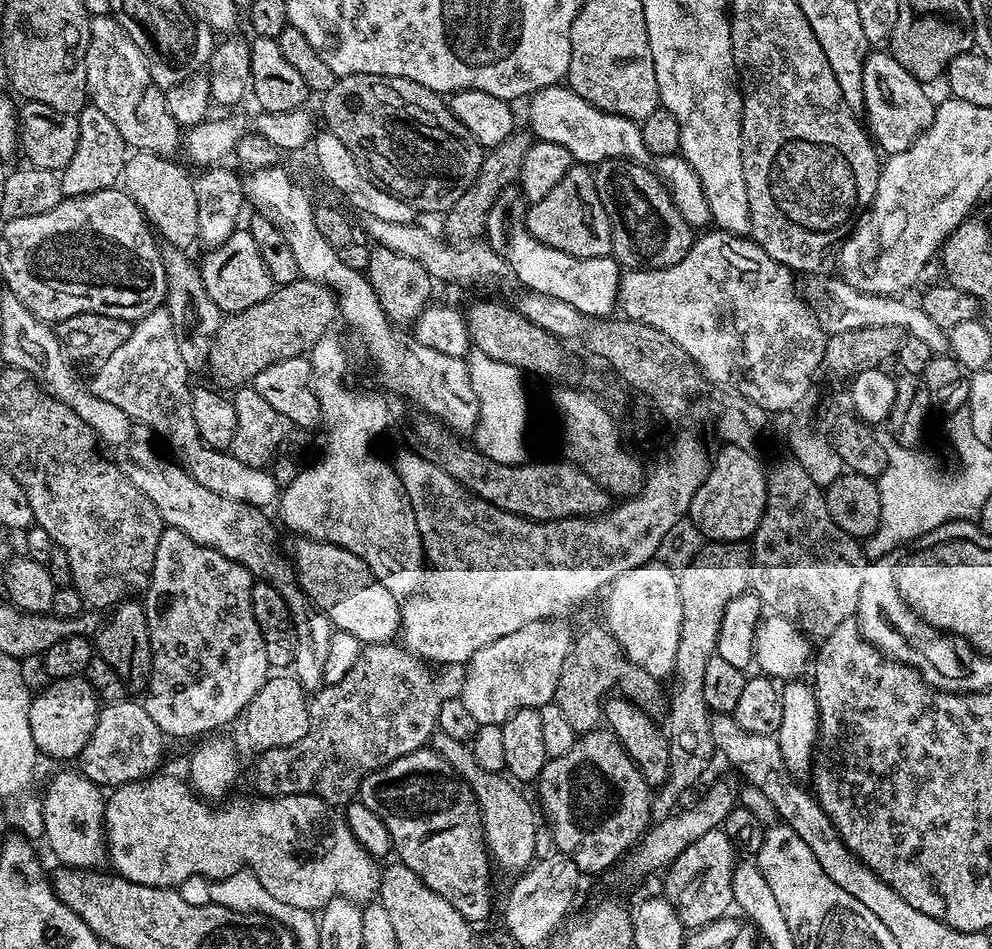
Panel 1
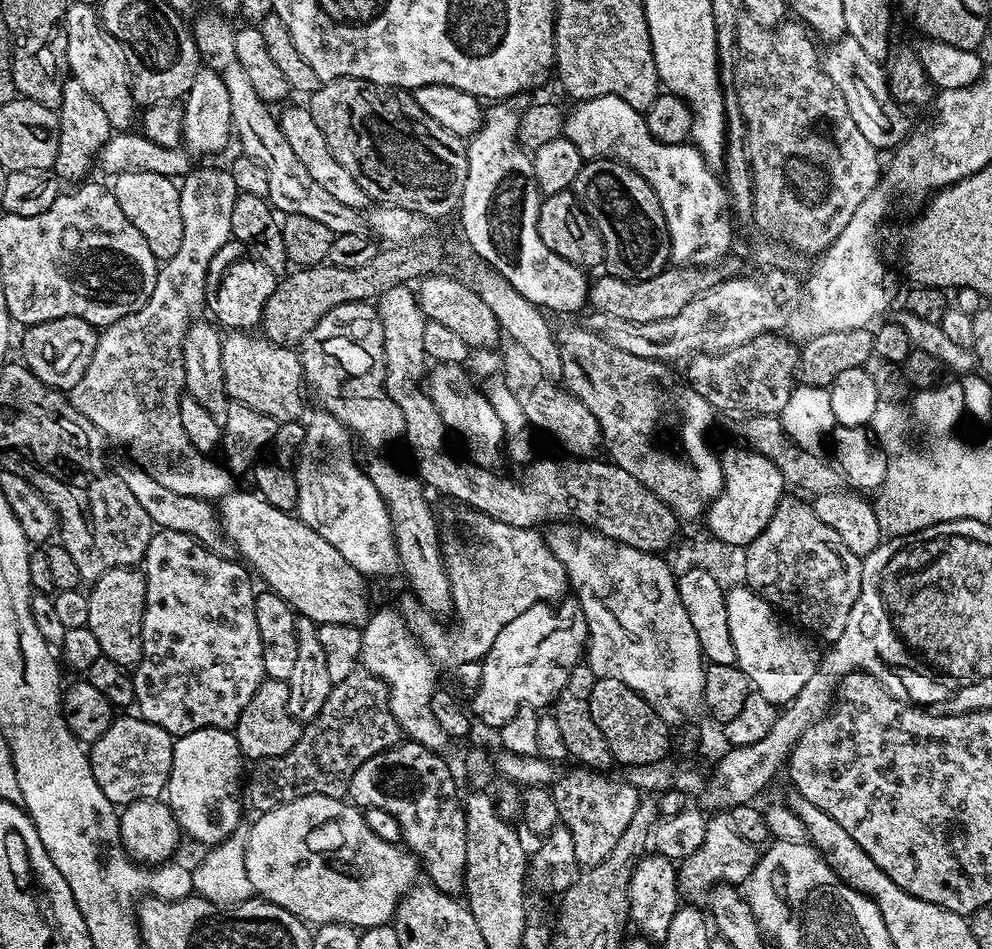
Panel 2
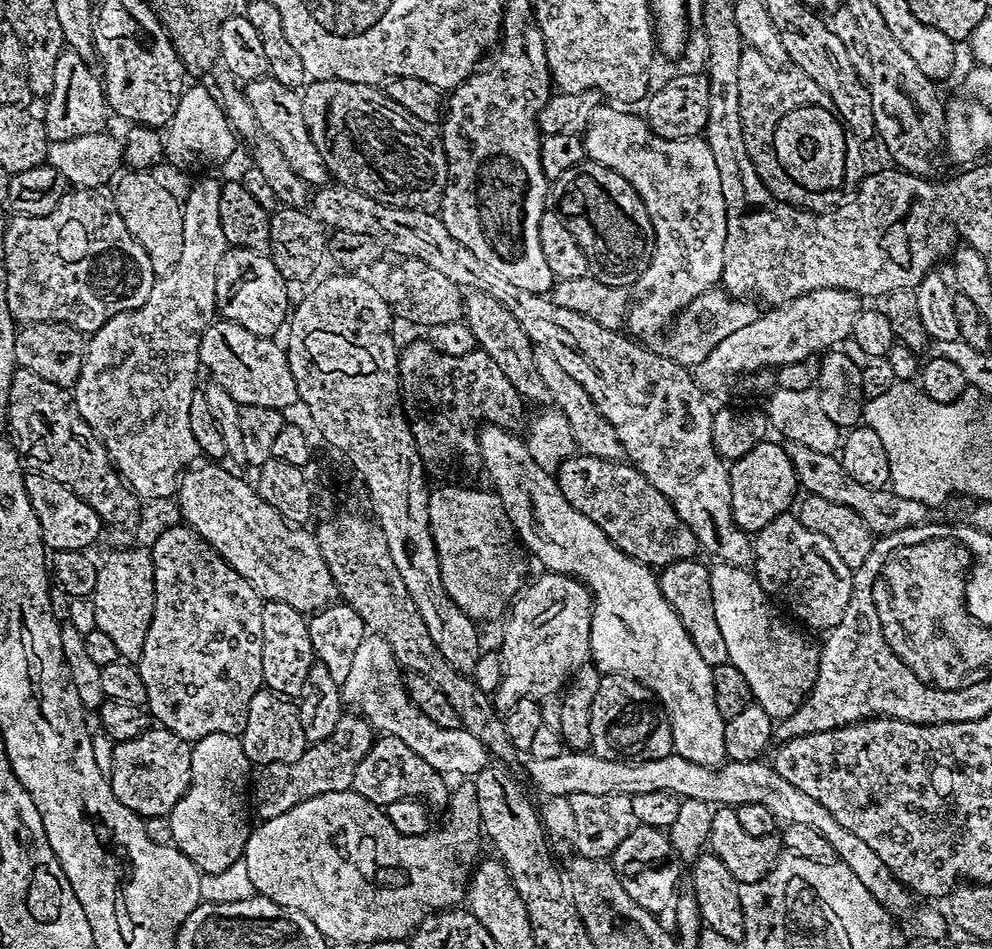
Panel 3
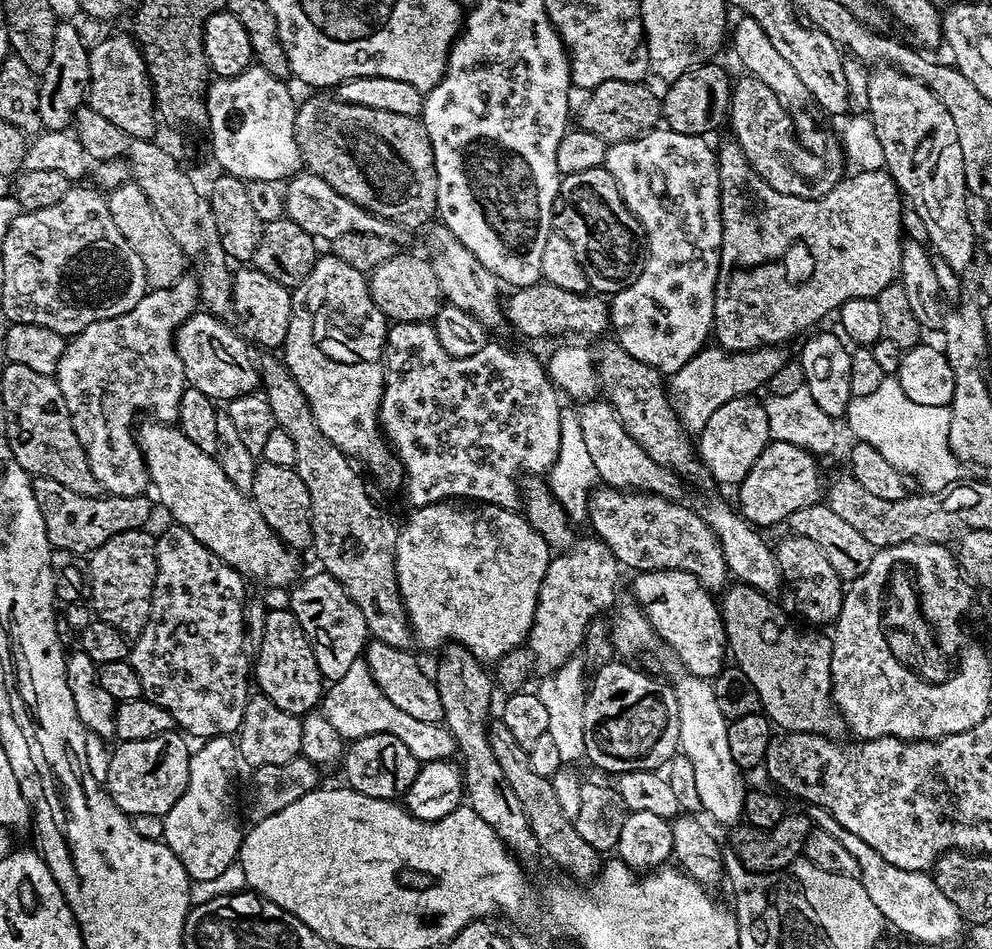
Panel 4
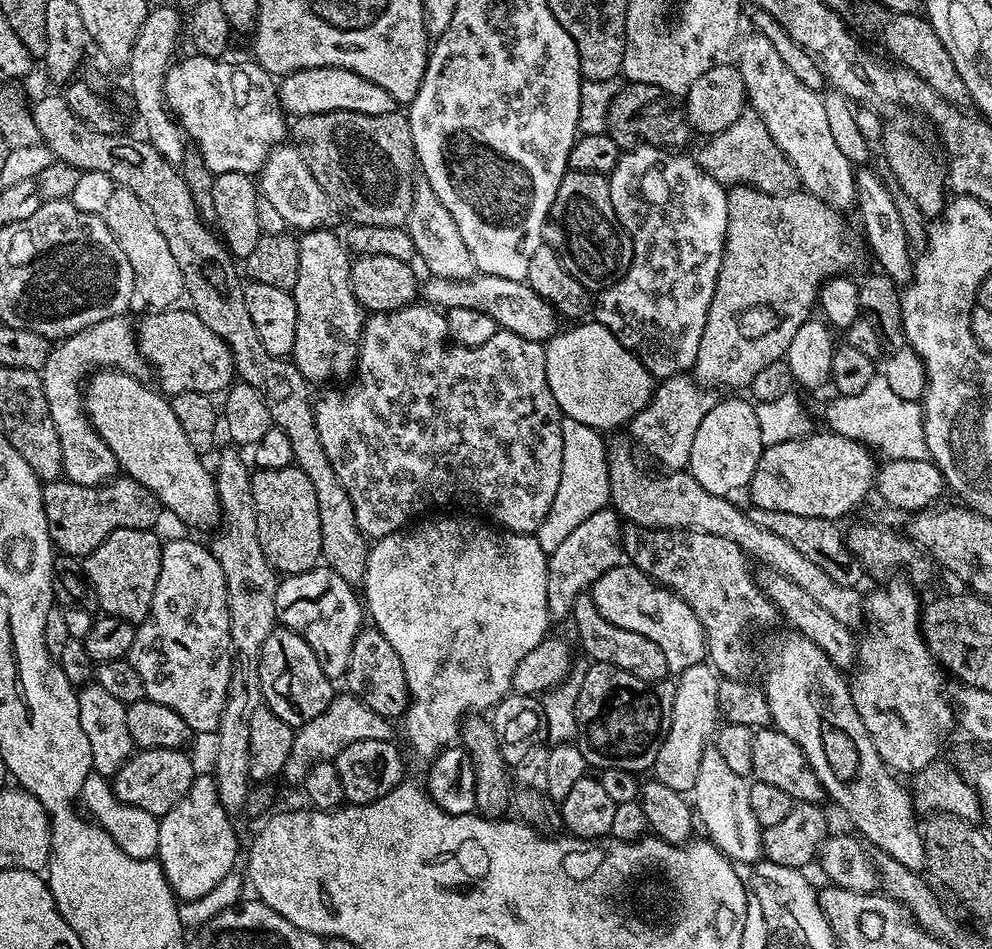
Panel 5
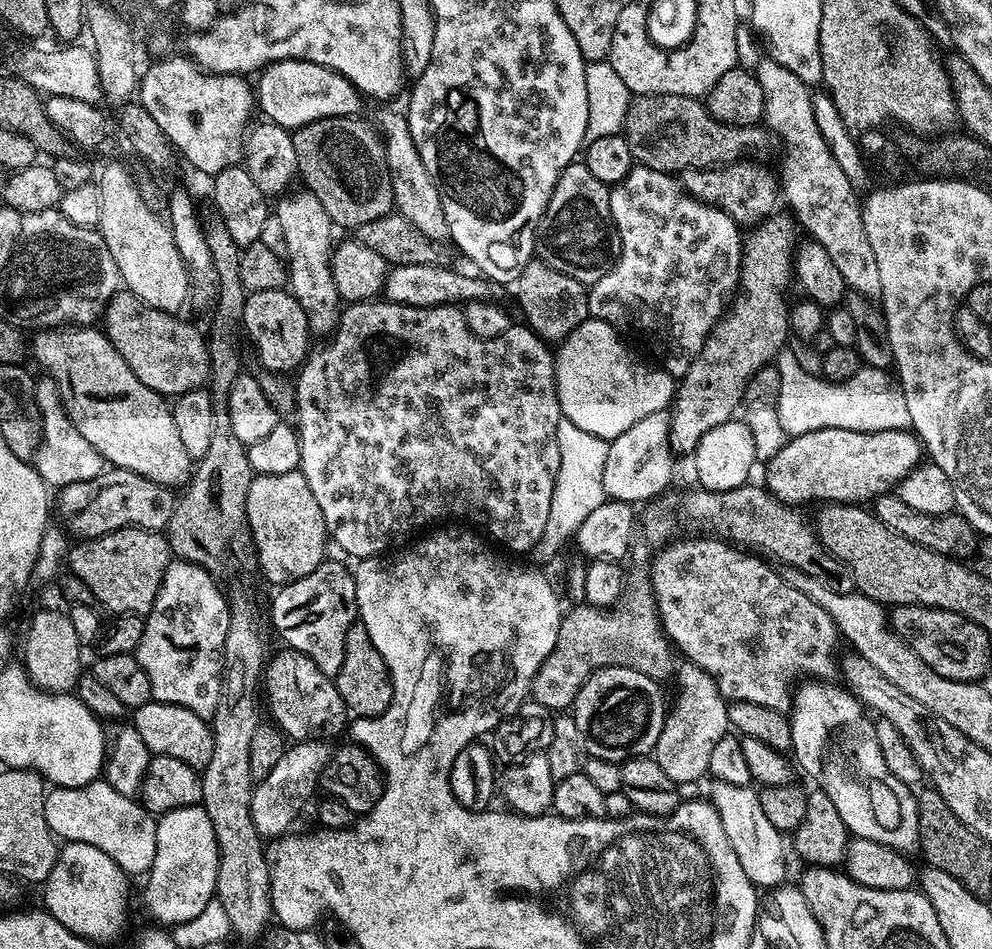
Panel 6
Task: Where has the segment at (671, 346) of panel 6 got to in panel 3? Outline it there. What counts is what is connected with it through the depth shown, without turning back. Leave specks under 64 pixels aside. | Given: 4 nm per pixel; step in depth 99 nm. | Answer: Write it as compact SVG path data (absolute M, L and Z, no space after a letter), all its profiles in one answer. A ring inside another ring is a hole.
M616 106L608 107L612 108L601 107L593 116L584 136L584 151L591 163L601 164L622 174L626 182L634 186L650 214L656 235L656 250L652 253L652 261L645 270L642 281L643 287L648 287L648 293L637 304L635 301L631 305L626 317L626 328L636 338L656 335L659 337L690 302L694 302L699 295L706 294L721 283L726 250L726 202L722 198L722 182L718 179L718 166L714 163L714 154L710 154L710 146L702 138L662 138L652 132L652 127L643 115L631 116L628 113L631 111L621 110Z

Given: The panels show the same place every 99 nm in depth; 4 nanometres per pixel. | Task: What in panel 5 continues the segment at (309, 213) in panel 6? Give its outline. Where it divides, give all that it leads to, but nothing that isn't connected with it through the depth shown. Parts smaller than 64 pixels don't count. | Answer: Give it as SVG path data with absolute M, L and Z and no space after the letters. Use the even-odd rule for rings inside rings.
M327 227L315 228L299 237L298 278L291 290L292 301L296 304L296 329L294 330L294 346L290 357L296 369L309 382L328 380L331 376L352 376L356 360L360 357L360 339L364 333L366 309L354 298L354 290L350 282L352 260L341 237L328 232Z

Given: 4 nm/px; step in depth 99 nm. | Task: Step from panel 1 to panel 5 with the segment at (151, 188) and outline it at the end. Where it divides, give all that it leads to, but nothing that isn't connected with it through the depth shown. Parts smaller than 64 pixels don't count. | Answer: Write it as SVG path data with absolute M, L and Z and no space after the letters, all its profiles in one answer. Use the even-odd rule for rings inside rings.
M117 187L110 194L103 218L130 261L130 270L134 270L135 295L139 299L141 296L152 310L173 307L179 301L176 299L185 295L182 270L178 270L178 262L174 262L174 254L170 254L170 246L166 246L166 238L162 238L162 230L158 230L147 206L129 188Z

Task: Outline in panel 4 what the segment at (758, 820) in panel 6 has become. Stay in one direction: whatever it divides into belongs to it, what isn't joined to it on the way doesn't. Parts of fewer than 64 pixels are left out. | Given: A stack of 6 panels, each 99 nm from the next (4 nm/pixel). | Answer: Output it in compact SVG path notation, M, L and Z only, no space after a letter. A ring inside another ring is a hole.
M680 674L676 684L671 685L672 693L678 702L678 722L680 723L679 751L694 766L695 785L698 797L705 813L709 812L720 824L735 825L744 814L745 773L730 758L730 740L728 738L728 721L718 710L714 690L709 681Z

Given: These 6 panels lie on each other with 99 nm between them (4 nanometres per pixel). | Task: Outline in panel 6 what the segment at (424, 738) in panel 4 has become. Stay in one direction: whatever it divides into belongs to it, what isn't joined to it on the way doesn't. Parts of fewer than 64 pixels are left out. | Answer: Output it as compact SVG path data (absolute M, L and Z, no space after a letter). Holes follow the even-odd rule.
M323 739L301 740L299 742L289 743L287 747L285 747L284 753L282 754L282 759L280 759L280 761L278 761L278 763L274 765L274 770L270 770L270 774L266 774L266 778L264 780L259 781L259 783L257 783L255 787L253 787L252 789L252 817L254 818L254 826L258 830L258 834L261 836L261 838L279 838L285 835L285 833L287 833L289 829L291 829L288 827L290 827L291 824L294 823L295 820L299 818L300 811L302 811L303 808L307 806L308 799L310 799L311 796L315 794L316 788L318 792L318 785L321 783L324 771L326 770L326 766L330 762L330 758L332 757L332 754L333 754L333 749L331 747L327 748L327 746L324 744L327 744L327 743L325 743Z

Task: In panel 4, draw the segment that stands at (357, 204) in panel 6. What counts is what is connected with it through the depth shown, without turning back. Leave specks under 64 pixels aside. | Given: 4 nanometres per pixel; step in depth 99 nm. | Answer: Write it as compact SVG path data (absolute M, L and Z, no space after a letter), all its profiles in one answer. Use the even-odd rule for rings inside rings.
M312 94L305 104L301 103L297 107L294 134L300 147L303 167L318 178L330 182L330 186L334 186L334 190L338 190L342 198L358 202L358 206L362 206L367 212L394 222L404 230L423 229L437 215L438 178L432 143L424 129L423 120L406 114L390 114L390 110L370 110L370 106L354 106L328 94Z

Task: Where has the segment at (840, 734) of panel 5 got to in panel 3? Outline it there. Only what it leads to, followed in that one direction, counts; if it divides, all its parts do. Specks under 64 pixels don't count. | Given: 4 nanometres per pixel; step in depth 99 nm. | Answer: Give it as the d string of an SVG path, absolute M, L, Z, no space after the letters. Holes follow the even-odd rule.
M718 562L711 567L710 574L714 614L722 638L725 639L729 663L742 671L742 676L751 686L753 699L763 706L773 720L788 717L800 708L802 701L812 691L813 684L817 680L817 670L820 665L819 647L814 646L799 627L796 629L792 625L786 624L778 615L774 614L770 608L771 597L768 597L762 590L753 571Z

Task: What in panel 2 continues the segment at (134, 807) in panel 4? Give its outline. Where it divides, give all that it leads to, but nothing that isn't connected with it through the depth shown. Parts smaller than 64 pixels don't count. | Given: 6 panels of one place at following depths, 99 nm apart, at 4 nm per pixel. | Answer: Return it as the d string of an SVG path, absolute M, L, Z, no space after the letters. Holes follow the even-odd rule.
M132 714L117 715L106 734L90 744L92 776L98 786L102 786L106 798L117 806L134 804L137 800L152 802L163 797L172 773L172 733L139 715L128 715Z

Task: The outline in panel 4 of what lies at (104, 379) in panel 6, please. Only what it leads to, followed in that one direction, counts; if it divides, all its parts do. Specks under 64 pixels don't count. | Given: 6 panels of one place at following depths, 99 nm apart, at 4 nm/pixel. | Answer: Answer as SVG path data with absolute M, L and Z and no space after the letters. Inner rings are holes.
M159 422L147 423L141 428L139 425L136 443L144 455L151 487L154 492L156 488L165 510L173 516L171 519L190 530L202 546L225 560L241 576L248 578L252 575L272 588L287 589L295 585L301 575L300 560L296 557L299 555L270 528L255 502L239 492L230 478L226 478L219 460L198 450L198 446L194 446L194 442L190 442L179 427Z

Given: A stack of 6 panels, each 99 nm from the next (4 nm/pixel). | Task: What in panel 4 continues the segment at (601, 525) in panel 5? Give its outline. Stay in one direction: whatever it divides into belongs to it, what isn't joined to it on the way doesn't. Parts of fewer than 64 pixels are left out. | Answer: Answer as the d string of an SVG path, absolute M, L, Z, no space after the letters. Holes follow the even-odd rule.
M595 538L577 539L572 547L549 559L526 641L535 671L537 668L540 674L553 672L581 651L592 620L617 603L616 583L620 580L620 572L622 568L616 555Z

